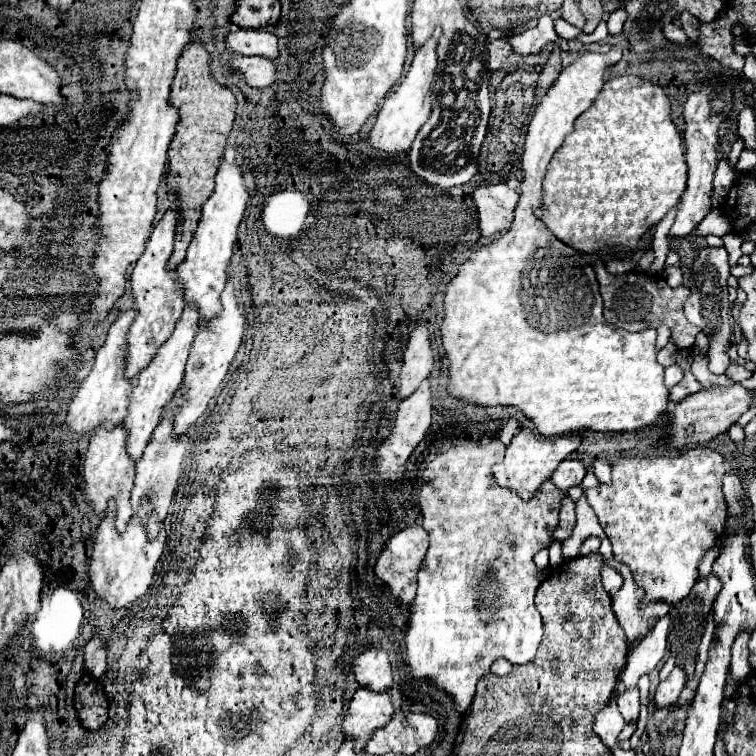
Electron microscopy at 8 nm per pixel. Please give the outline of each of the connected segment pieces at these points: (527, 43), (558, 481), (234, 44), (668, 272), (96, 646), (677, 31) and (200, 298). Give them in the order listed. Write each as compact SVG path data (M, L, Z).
M543 14L535 28L529 28L511 38L511 48L517 56L533 56L539 54L547 44L553 44L557 40L559 36L553 28L553 18L549 18L549 14Z
M567 458L567 460L563 460L563 462L559 464L559 468L555 468L555 472L551 474L551 482L553 482L559 490L569 490L571 486L579 486L579 484L581 484L585 472L587 472L587 470L585 470L583 462Z
M241 28L225 38L225 46L233 54L277 58L277 36L269 28Z
M671 266L671 268L665 268L663 270L663 278L669 286L679 286L681 284L681 268L679 266Z
M99 636L89 640L85 646L85 672L93 678L101 678L105 674L107 662L105 662L105 644L101 642Z
M667 24L667 26L665 26L665 36L667 36L669 40L673 40L673 42L687 42L687 36L685 36L683 28L679 28L679 26L675 26L675 24Z
M221 160L221 166L215 176L215 192L203 204L203 216L195 230L195 236L187 248L185 260L177 268L177 282L183 286L183 300L185 304L195 304L201 314L201 322L213 320L219 316L219 296L225 288L227 280L227 264L233 254L233 244L237 236L239 222L243 218L245 206L249 200L249 192L245 188L245 180L241 170L235 164L227 164Z

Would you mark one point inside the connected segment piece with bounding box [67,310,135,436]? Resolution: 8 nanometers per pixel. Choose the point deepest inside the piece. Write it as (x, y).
(101, 402)

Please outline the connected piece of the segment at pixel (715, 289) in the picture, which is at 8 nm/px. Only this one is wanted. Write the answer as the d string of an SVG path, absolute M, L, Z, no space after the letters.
M701 246L691 264L691 296L685 300L685 316L691 324L699 326L709 336L709 370L713 374L725 374L729 362L727 350L733 340L731 326L731 304L727 298L727 278L729 278L729 254L723 246L709 248Z

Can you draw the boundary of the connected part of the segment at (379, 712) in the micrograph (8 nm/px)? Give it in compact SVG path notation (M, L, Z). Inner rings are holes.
M359 688L349 702L347 714L341 724L345 738L355 742L355 752L363 750L375 728L385 726L393 716L393 704L387 694L377 694L367 688Z

